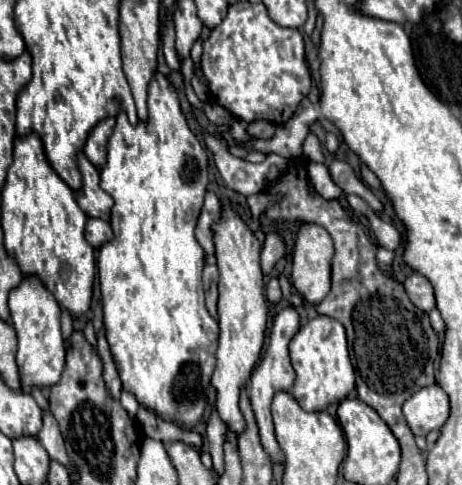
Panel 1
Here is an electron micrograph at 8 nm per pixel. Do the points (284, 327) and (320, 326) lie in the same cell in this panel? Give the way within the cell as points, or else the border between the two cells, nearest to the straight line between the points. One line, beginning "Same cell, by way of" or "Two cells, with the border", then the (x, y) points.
Two cells, with the border (290, 392), (296, 379), (296, 373), (290, 360), (289, 343), (297, 334), (297, 331), (299, 331), (301, 325)

